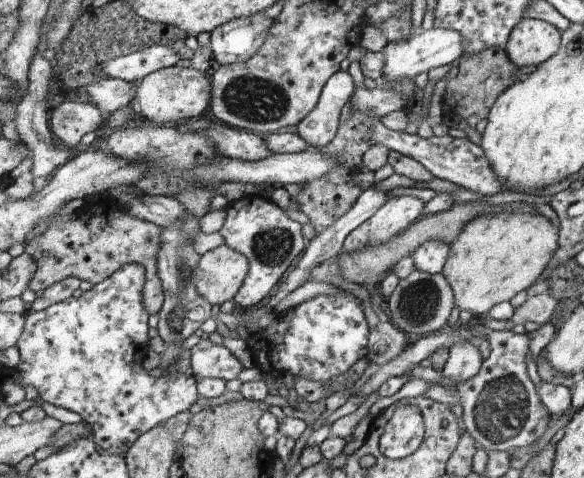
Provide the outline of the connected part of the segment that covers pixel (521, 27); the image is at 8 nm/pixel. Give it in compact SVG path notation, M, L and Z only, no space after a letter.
M525 18L512 30L504 47L519 68L538 67L560 50L561 36L561 30L551 22Z

